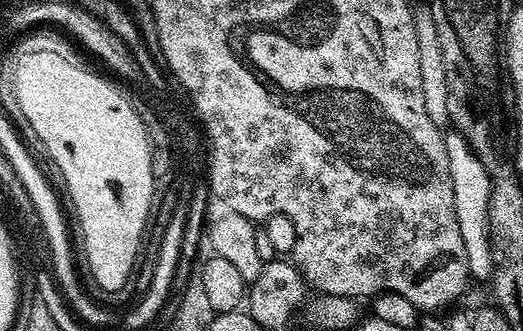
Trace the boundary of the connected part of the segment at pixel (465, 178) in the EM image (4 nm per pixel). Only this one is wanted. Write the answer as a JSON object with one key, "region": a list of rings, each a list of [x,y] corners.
{"region":[[[451,133],[446,136],[446,140],[449,169],[453,177],[457,225],[461,229],[461,241],[465,243],[467,270],[476,280],[487,281],[491,277],[491,246],[487,240],[487,206],[493,180],[488,168],[477,161],[475,152],[467,146],[467,140],[462,135]]]}

